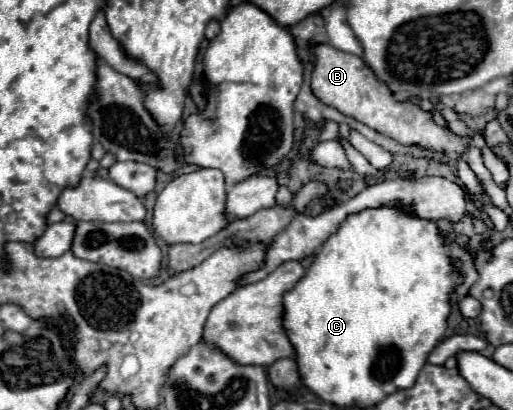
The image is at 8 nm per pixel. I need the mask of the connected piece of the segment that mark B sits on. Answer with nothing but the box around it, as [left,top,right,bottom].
[309,43,469,155]

